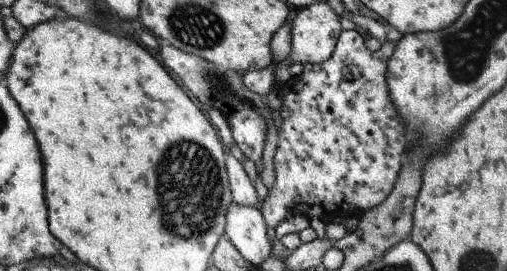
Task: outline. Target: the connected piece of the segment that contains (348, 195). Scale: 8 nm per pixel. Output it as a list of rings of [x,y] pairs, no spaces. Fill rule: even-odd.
[[[344,30],[338,36],[334,51],[328,60],[320,62],[320,64],[312,64],[312,62],[304,62],[302,64],[302,74],[296,78],[291,78],[286,85],[275,85],[275,91],[280,98],[280,127],[276,128],[278,140],[276,150],[272,157],[272,168],[274,169],[273,186],[267,190],[266,196],[262,201],[260,208],[262,219],[267,228],[274,231],[274,228],[292,215],[302,215],[307,219],[318,218],[325,225],[336,217],[356,216],[362,214],[366,210],[373,208],[386,199],[396,182],[398,172],[401,166],[402,155],[406,147],[406,138],[404,138],[404,124],[400,122],[398,114],[394,112],[394,106],[388,98],[388,88],[386,88],[386,66],[388,60],[395,50],[395,44],[388,40],[384,40],[378,50],[372,52],[364,46],[364,38],[356,32],[356,30]]]

